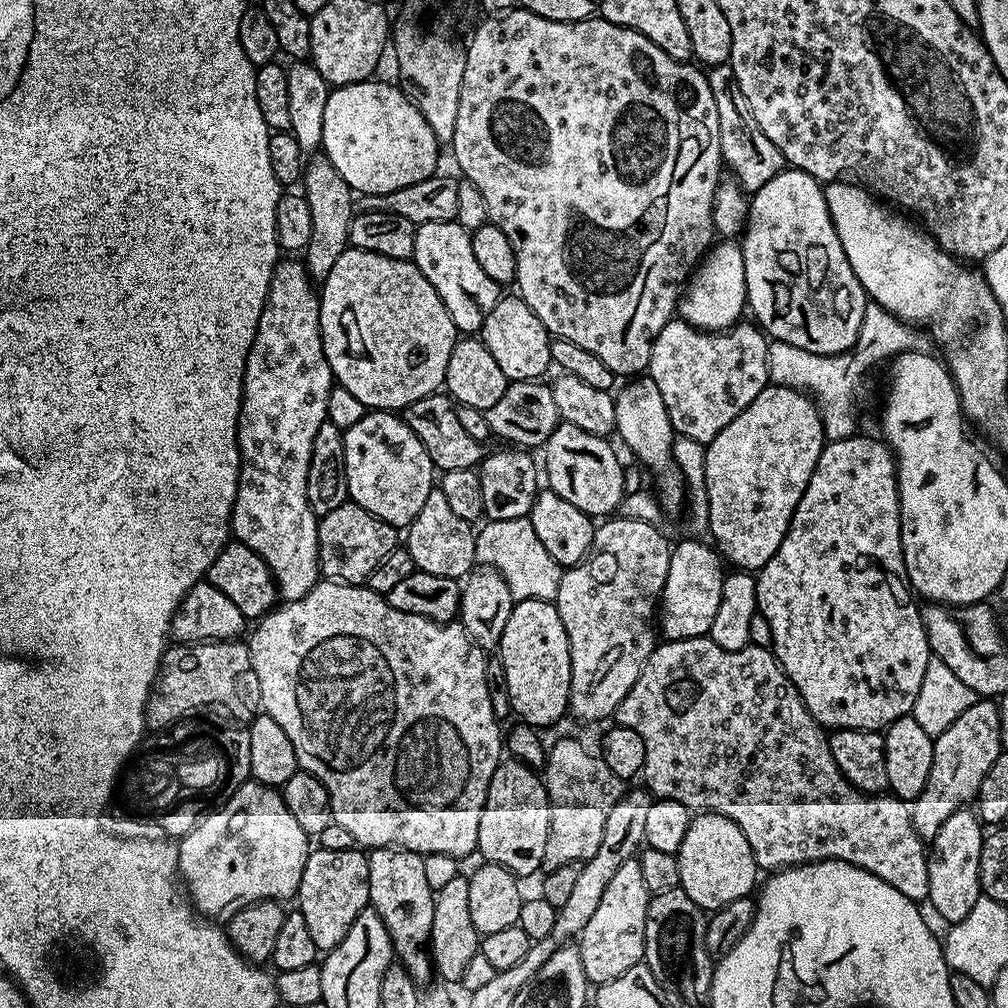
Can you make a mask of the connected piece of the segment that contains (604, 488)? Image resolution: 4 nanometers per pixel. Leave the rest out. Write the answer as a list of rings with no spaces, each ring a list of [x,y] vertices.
[[[561,422],[542,449],[542,472],[547,487],[593,518],[611,517],[626,495],[624,468],[608,443],[603,436],[586,434],[578,426]]]

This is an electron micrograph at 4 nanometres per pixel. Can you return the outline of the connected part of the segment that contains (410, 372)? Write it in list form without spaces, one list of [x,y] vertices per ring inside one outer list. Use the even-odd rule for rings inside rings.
[[[349,246],[334,262],[318,295],[326,362],[330,362],[335,383],[358,398],[365,409],[402,410],[410,402],[418,402],[418,398],[433,395],[443,385],[446,362],[450,362],[450,350],[454,350],[458,333],[442,298],[438,298],[438,290],[430,286],[426,274],[412,260],[386,258]]]

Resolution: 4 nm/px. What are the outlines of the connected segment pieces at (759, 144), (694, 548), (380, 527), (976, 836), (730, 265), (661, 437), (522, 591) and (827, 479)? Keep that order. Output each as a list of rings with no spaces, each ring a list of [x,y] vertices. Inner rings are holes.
[[[713,64],[707,69],[710,94],[714,94],[714,106],[718,106],[718,138],[720,139],[720,158],[725,165],[732,167],[731,175],[745,193],[751,194],[762,190],[770,178],[784,171],[786,161],[784,156],[762,134],[762,126],[754,122],[754,113],[750,110],[750,102],[746,102],[746,94],[742,94],[742,86],[738,86],[738,78],[732,65]]]
[[[684,540],[671,549],[670,567],[658,608],[659,631],[667,641],[707,635],[721,602],[725,578],[722,562],[708,545],[698,540]]]
[[[346,502],[338,510],[330,510],[318,520],[318,558],[320,574],[326,580],[338,580],[342,584],[363,585],[369,574],[398,546],[397,529],[382,522],[370,510]]]
[[[967,807],[959,808],[946,822],[942,822],[942,830],[930,842],[928,854],[928,899],[927,903],[949,925],[957,924],[982,894],[980,891],[980,859],[982,858],[982,842],[986,832],[982,821],[975,811]]]
[[[716,242],[704,253],[688,277],[678,301],[678,316],[706,332],[722,332],[732,327],[746,312],[746,262],[744,249],[736,242]]]
[[[647,374],[637,375],[629,379],[624,389],[615,393],[614,418],[616,419],[615,435],[649,468],[657,472],[656,484],[660,487],[658,499],[665,513],[676,512],[686,504],[686,485],[683,476],[672,463],[672,442],[674,433],[670,414],[666,414],[666,406],[662,402],[662,393],[657,384]]]
[[[529,517],[522,519],[500,519],[487,521],[481,529],[476,532],[475,556],[476,561],[483,567],[490,567],[498,570],[510,587],[510,594],[513,601],[517,600],[551,600],[555,601],[558,586],[564,573],[563,565],[554,562],[550,557],[542,542],[538,539],[538,534],[534,533],[534,526]]]
[[[863,434],[825,443],[822,454],[814,466],[814,474],[810,474],[810,482],[794,510],[792,524],[788,527],[786,538],[782,538],[782,546],[778,546],[774,558],[770,558],[770,562],[766,562],[766,566],[759,569],[756,576],[756,610],[759,615],[766,618],[766,622],[770,622],[771,651],[776,653],[777,662],[784,667],[784,673],[798,690],[806,710],[810,710],[810,714],[825,730],[849,728],[878,732],[887,729],[889,724],[911,713],[914,702],[918,698],[918,690],[922,690],[922,677],[926,675],[930,651],[921,616],[922,608],[920,604],[915,604],[917,601],[902,575],[903,566],[900,499],[896,481],[896,457],[892,449],[883,439],[875,440],[874,437],[863,436]]]

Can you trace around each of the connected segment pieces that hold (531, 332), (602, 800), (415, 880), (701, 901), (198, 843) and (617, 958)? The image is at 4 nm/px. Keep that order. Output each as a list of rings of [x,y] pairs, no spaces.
[[[501,295],[500,301],[486,314],[486,322],[481,326],[478,333],[479,339],[484,341],[486,350],[494,354],[494,362],[502,369],[502,374],[506,374],[509,382],[513,380],[540,380],[543,372],[550,368],[552,355],[550,346],[553,337],[542,326],[538,314],[526,306],[526,302],[521,300],[519,295]]]
[[[556,740],[553,744],[550,744],[550,747],[547,749],[546,759],[542,769],[542,779],[544,781],[544,788],[548,791],[548,800],[553,805],[550,810],[550,826],[546,839],[546,852],[541,862],[541,869],[543,869],[544,872],[558,870],[558,866],[566,866],[566,862],[583,862],[594,858],[594,854],[598,854],[598,846],[602,842],[602,830],[606,830],[606,818],[610,818],[610,810],[626,793],[625,781],[620,780],[618,774],[614,774],[614,770],[610,770],[610,766],[606,766],[603,756],[597,754],[593,749],[592,752],[580,740]]]
[[[374,848],[367,853],[370,866],[370,907],[382,918],[392,939],[395,959],[404,965],[412,979],[423,982],[433,975],[429,952],[434,926],[434,890],[426,882],[424,856],[405,848]]]
[[[717,812],[693,815],[686,830],[686,838],[682,838],[682,846],[675,855],[680,875],[679,888],[699,908],[725,908],[730,902],[749,895],[753,891],[752,887],[757,887],[756,859],[750,850],[750,842],[746,842],[746,834],[742,834],[742,830],[738,830],[738,826],[730,822],[730,818]]]
[[[249,778],[245,784],[238,786],[238,790],[234,790],[226,803],[200,821],[194,830],[185,832],[179,846],[179,875],[192,907],[209,921],[227,922],[234,914],[238,914],[238,910],[254,902],[288,902],[291,896],[293,899],[299,893],[302,870],[310,851],[310,837],[302,830],[302,826],[298,826],[283,795],[273,785],[260,784]]]
[[[633,858],[622,862],[622,867],[614,873],[614,878],[610,878],[606,890],[602,893],[602,902],[598,902],[598,910],[594,910],[590,922],[586,922],[578,937],[582,970],[589,985],[610,982],[618,978],[618,974],[626,974],[630,966],[643,961],[649,899],[650,893],[645,879],[642,878],[639,859]]]

